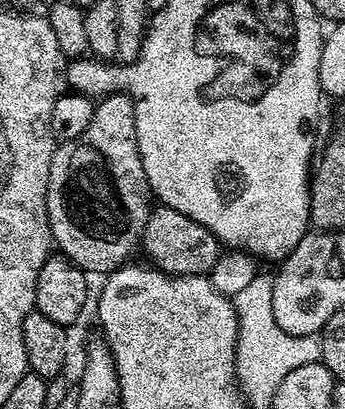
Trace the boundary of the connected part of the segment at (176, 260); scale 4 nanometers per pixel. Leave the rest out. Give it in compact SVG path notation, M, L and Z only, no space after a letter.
M159 204L152 209L143 229L141 250L147 253L146 261L156 270L163 271L177 278L210 275L213 264L217 264L221 253L219 239L201 224L189 220L189 216L181 216L173 208Z

